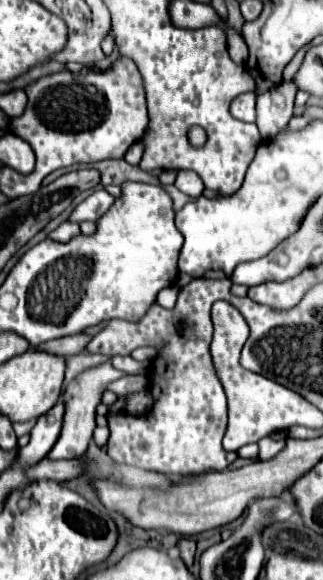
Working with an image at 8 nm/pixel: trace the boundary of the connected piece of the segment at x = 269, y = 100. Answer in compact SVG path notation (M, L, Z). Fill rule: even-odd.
M294 80L284 82L258 96L256 102L256 126L264 140L272 140L292 118L296 96Z

